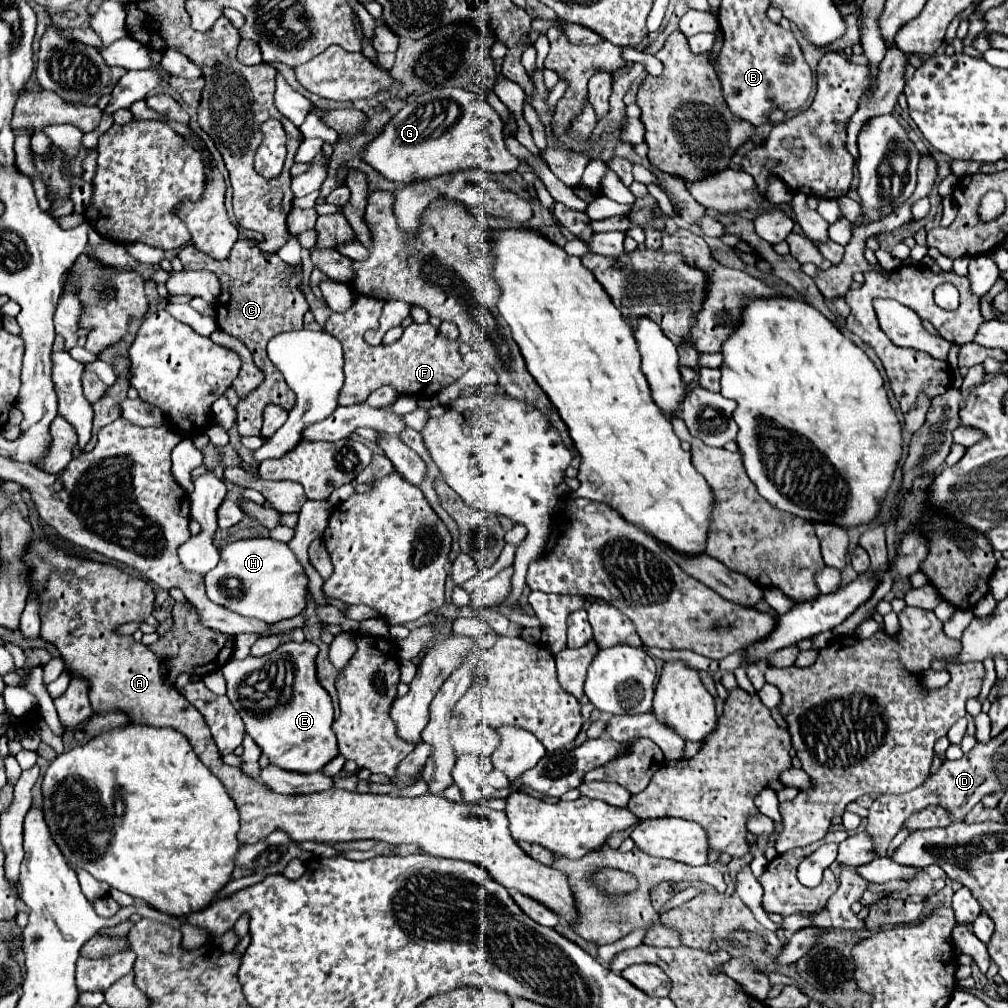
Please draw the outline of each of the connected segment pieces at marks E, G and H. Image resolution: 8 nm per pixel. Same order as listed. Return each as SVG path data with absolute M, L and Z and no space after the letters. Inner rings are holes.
M287 641L267 657L231 657L221 669L227 679L227 697L239 711L245 731L273 765L287 771L319 771L339 753L331 731L333 703L317 679L317 653L319 647L311 641Z
M465 89L431 91L407 103L383 129L379 139L365 147L363 159L391 181L429 179L463 169L515 173L519 161L505 149L499 113L477 93Z
M271 537L265 539L241 539L221 549L221 559L217 567L213 567L205 575L207 597L239 615L255 617L267 623L275 623L281 619L295 617L307 605L307 575L303 567L287 547L287 543L275 541ZM227 577L237 577L241 581L241 593L229 595L223 581Z

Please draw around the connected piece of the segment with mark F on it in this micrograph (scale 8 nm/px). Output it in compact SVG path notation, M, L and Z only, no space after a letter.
M349 311L333 313L325 323L325 331L339 339L345 353L345 383L339 393L339 405L363 403L371 391L385 385L393 387L399 395L419 395L417 399L433 397L465 373L459 343L445 339L431 323L411 323L397 343L377 347L363 341L363 327L359 327L357 319L349 319Z

